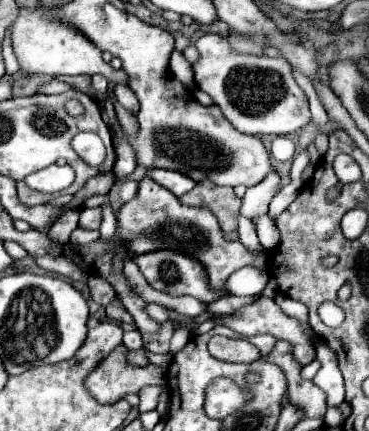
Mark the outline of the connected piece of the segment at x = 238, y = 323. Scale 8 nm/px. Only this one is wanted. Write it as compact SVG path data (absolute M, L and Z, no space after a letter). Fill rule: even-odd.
M263 295L263 297L259 297L257 301L253 301L253 303L245 305L245 307L241 307L241 309L229 313L229 315L219 315L219 317L221 317L221 323L223 323L225 327L229 327L229 329L241 333L243 337L251 337L251 335L259 335L259 333L269 333L269 335L275 335L277 339L289 341L289 343L293 345L293 355L295 355L295 359L297 359L301 365L307 365L307 363L311 363L311 361L315 359L315 347L311 345L311 341L309 341L307 335L303 333L299 321L287 317L287 315L277 307L277 303L275 303L271 297L265 297L265 295Z

